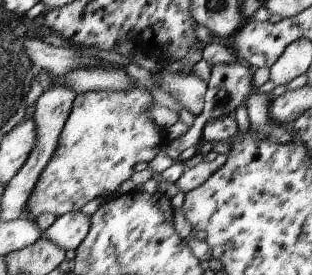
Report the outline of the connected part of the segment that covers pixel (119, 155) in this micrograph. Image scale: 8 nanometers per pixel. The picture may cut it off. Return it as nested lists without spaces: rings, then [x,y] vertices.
[[[136,83],[118,93],[84,93],[76,95],[70,115],[58,137],[58,145],[42,169],[28,201],[26,215],[38,219],[40,215],[62,217],[76,213],[84,203],[100,197],[104,191],[114,193],[120,183],[130,179],[132,167],[138,161],[152,161],[160,147],[164,147],[164,129],[148,119],[152,97]]]

